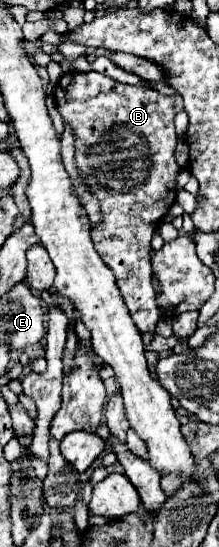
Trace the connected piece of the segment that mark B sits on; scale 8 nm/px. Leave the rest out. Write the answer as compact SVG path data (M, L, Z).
M70 71L56 83L54 99L64 121L76 131L76 165L80 177L102 205L104 221L92 227L92 243L102 261L112 269L136 327L142 333L154 333L160 311L156 309L156 293L152 287L150 239L162 223L160 217L164 217L176 201L176 175L180 167L174 161L174 115L184 107L182 97L178 93L162 95L148 87L124 85L96 71Z

